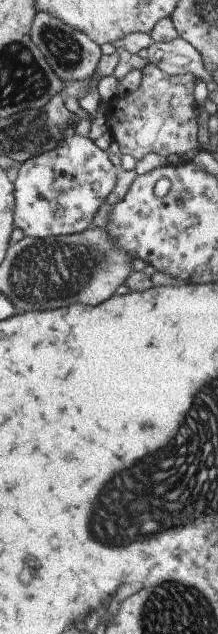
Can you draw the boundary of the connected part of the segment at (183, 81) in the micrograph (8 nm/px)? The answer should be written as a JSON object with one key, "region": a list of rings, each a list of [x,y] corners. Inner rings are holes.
{"region":[[[152,63],[146,64],[141,73],[139,87],[134,92],[118,95],[118,99],[112,103],[114,113],[106,116],[108,129],[114,141],[120,145],[120,152],[130,154],[139,161],[148,153],[158,153],[164,157],[171,153],[182,156],[186,151],[198,147],[194,76],[171,76]]]}

